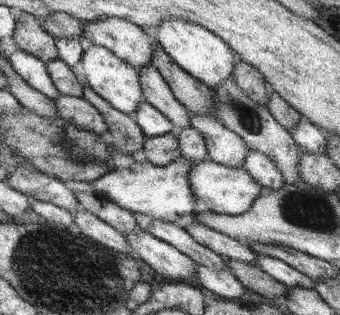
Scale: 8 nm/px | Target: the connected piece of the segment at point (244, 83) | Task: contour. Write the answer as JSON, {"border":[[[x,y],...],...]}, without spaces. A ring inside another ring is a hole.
{"border":[[[238,58],[236,59],[236,65],[234,65],[233,77],[248,97],[256,103],[260,103],[260,105],[267,106],[270,93],[274,90],[258,69]]]}

